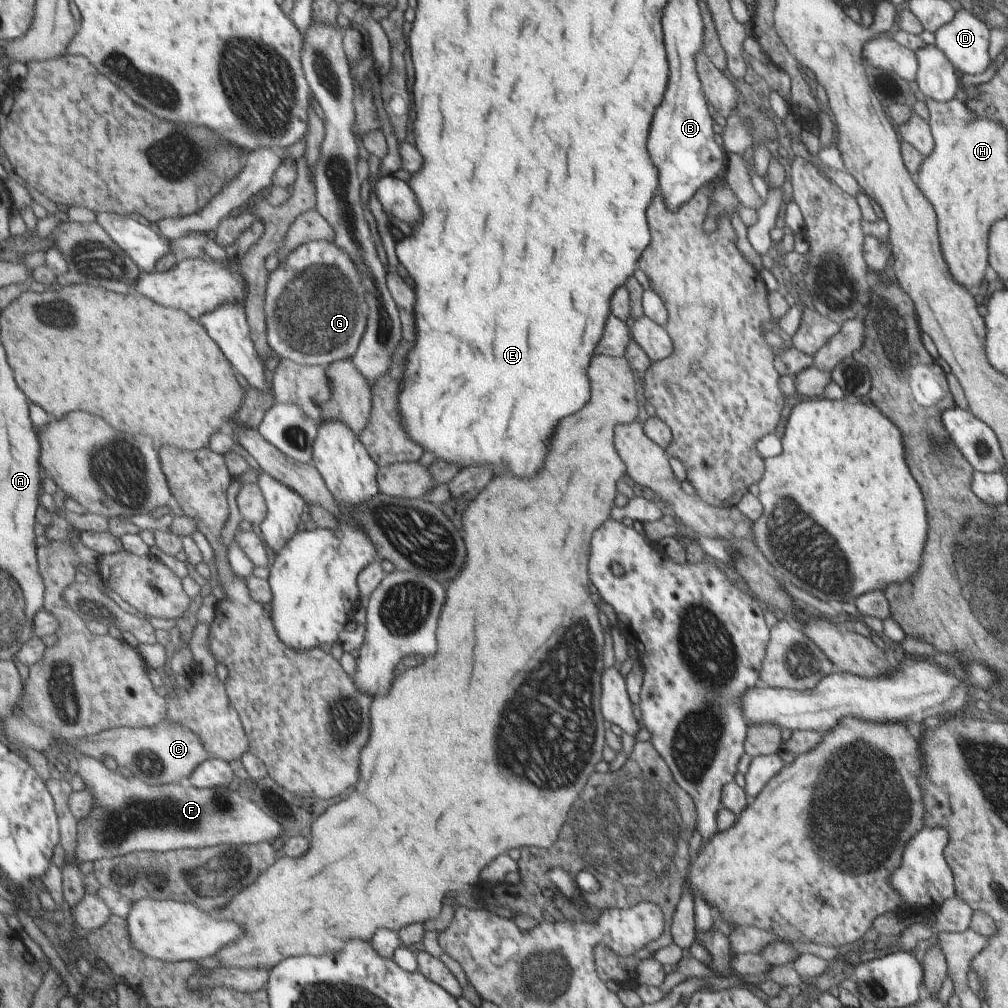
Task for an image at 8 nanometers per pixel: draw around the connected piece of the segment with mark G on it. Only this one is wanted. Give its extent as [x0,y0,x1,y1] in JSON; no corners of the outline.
[266,241,366,367]

